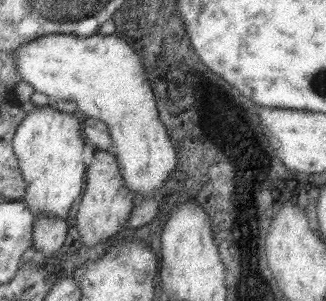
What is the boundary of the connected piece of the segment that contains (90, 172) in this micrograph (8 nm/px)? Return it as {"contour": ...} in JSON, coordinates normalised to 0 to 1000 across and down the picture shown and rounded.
{"contour":[[[291,495],[264,568],[264,618],[233,701],[233,754],[248,807],[273,824],[325,801],[328,787],[380,754],[408,691],[408,664],[420,654],[383,618],[359,528],[334,502]]]}

